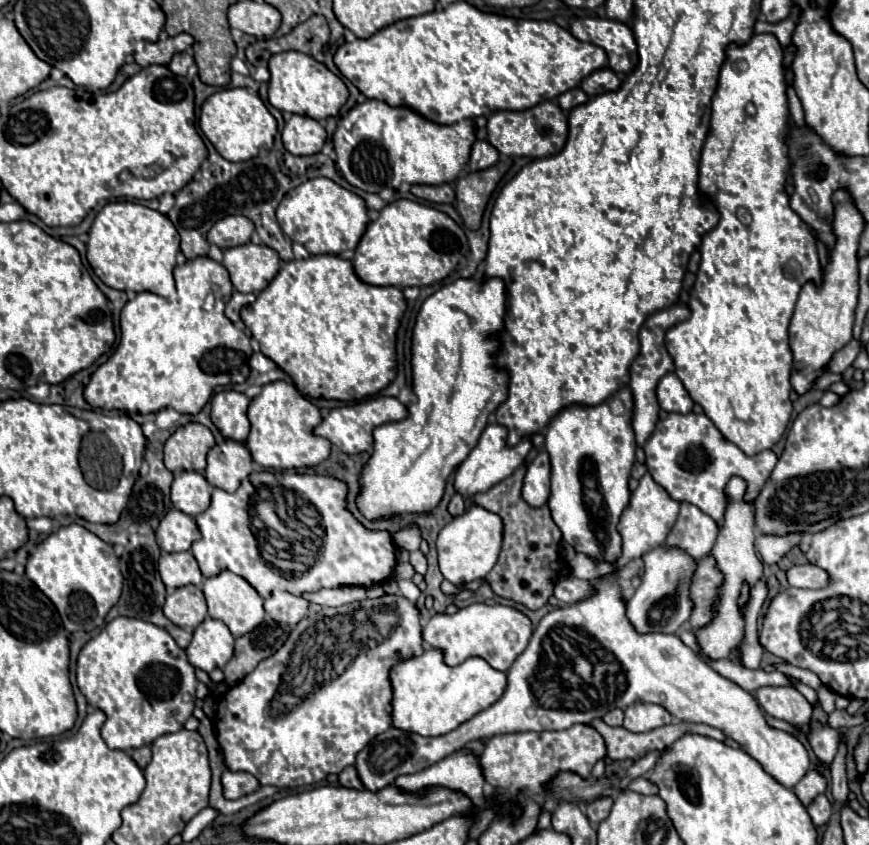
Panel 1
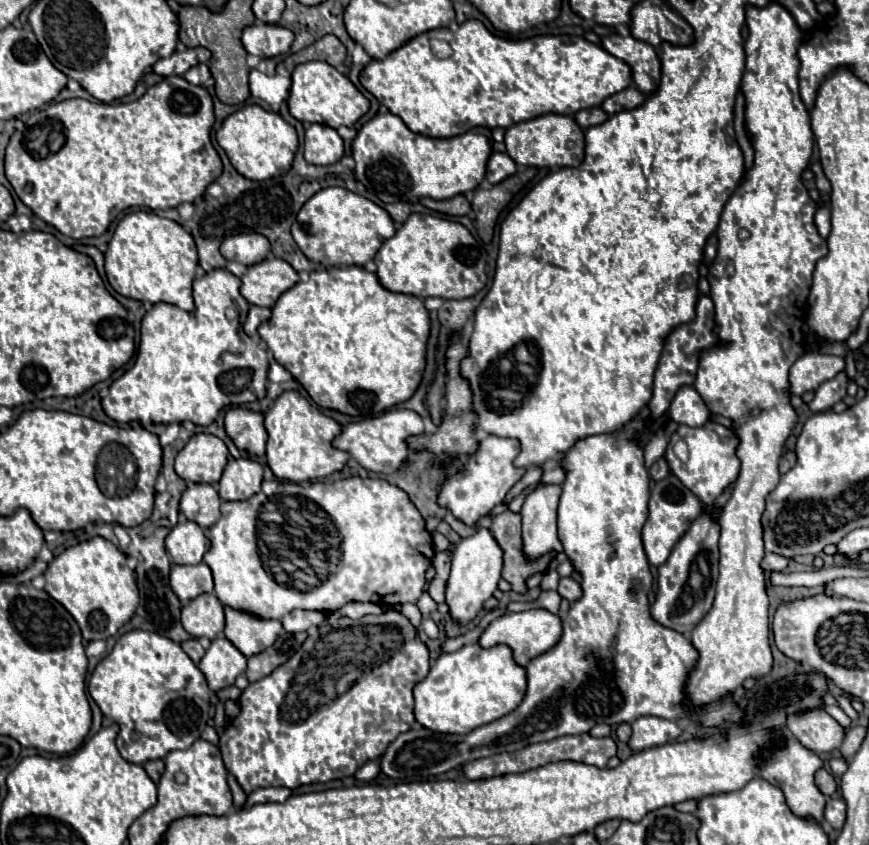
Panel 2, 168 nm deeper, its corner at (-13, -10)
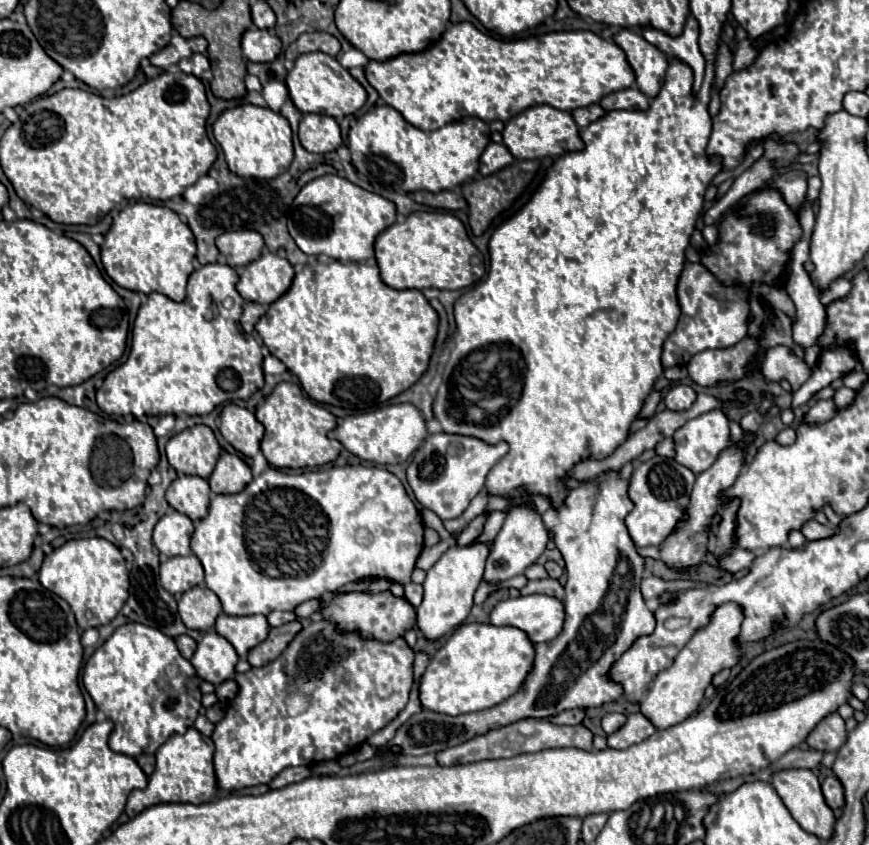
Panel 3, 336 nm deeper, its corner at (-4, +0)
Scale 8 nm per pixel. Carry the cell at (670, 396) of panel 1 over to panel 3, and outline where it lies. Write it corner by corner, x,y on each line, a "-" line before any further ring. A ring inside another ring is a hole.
675,384
667,394
665,394
665,406
669,410
675,410
675,412
683,412
683,410
689,410
691,404
695,402
695,390
691,386
685,386
685,384

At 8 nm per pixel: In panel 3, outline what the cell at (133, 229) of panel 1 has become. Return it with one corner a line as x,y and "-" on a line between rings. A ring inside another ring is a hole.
131,202
117,214
113,226
105,234
105,242
101,246
101,260
105,272
119,286
145,294
159,292
175,302
183,302
187,278
193,272
195,252
195,236
191,228
181,222
177,212
165,206

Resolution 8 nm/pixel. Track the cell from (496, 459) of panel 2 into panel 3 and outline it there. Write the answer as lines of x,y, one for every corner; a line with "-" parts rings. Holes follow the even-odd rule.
445,432
431,434
425,444
415,452
407,468
407,482
423,508
433,510
441,520
457,518
465,512
471,498
483,490
489,470
507,454
507,450
509,446
505,442
489,446
471,436

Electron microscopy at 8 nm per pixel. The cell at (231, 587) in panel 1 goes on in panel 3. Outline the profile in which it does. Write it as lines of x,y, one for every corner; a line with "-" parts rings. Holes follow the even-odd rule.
221,614
215,624
217,634
227,638
237,654
245,658
249,650
261,644
269,634
269,624
265,616
227,616

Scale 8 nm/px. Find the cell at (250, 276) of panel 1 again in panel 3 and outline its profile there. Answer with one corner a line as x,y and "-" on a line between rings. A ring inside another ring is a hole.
267,250
261,254
261,258
245,266
237,284
237,292
247,302
269,306
289,290
293,276
293,266
285,258

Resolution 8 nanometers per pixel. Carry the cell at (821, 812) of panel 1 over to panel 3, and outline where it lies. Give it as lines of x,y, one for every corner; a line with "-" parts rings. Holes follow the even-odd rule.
827,776
821,784
823,788
823,796
827,800
827,804
833,808
833,810
839,810
845,806
845,796
843,796
843,786
839,782
837,776

